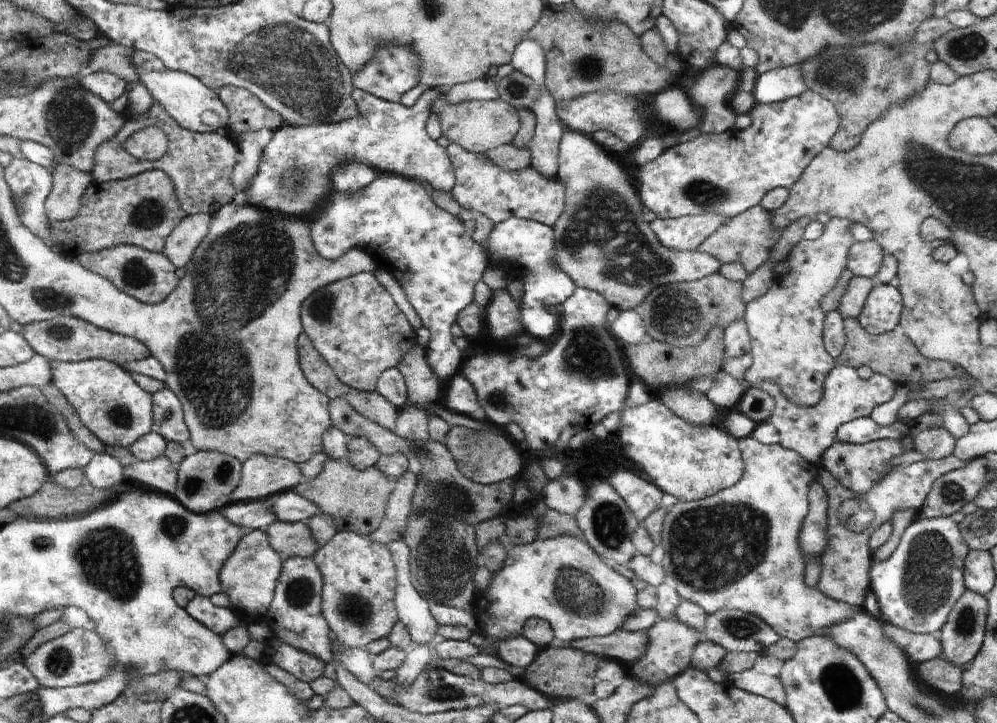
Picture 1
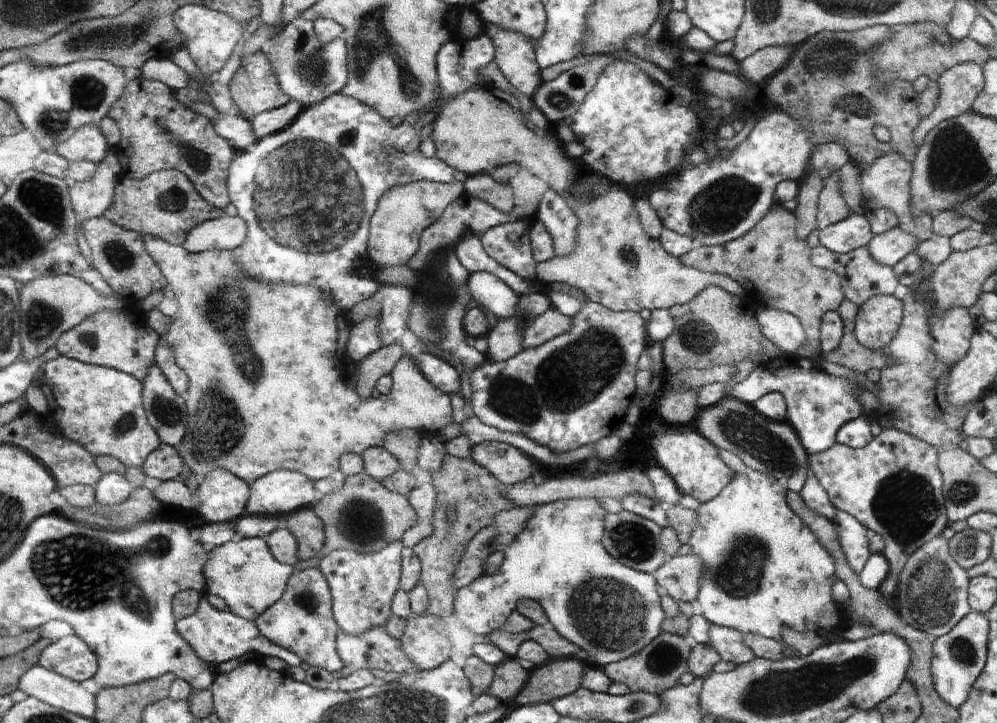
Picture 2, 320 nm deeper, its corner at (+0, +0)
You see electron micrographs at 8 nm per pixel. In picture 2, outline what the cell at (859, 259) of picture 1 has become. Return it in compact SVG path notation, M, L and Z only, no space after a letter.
M896 226L886 232L873 235L865 246L880 263L893 267L914 253L919 246L919 240L908 231Z

